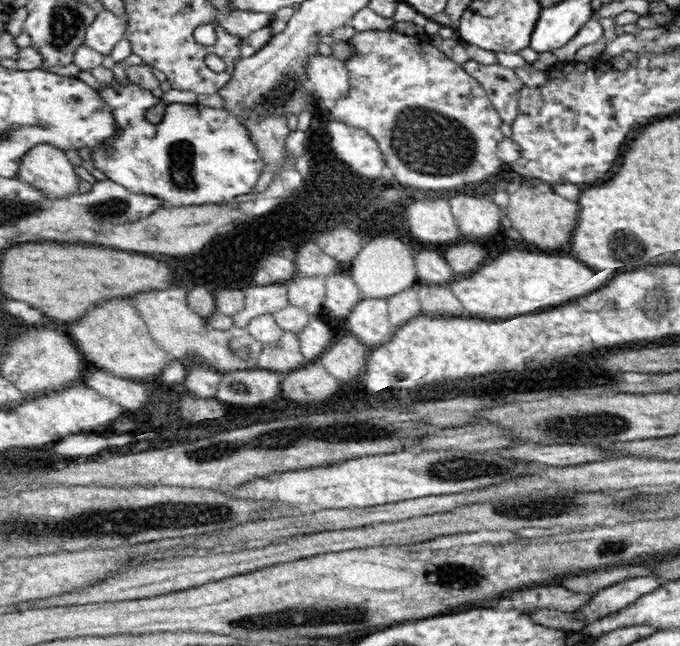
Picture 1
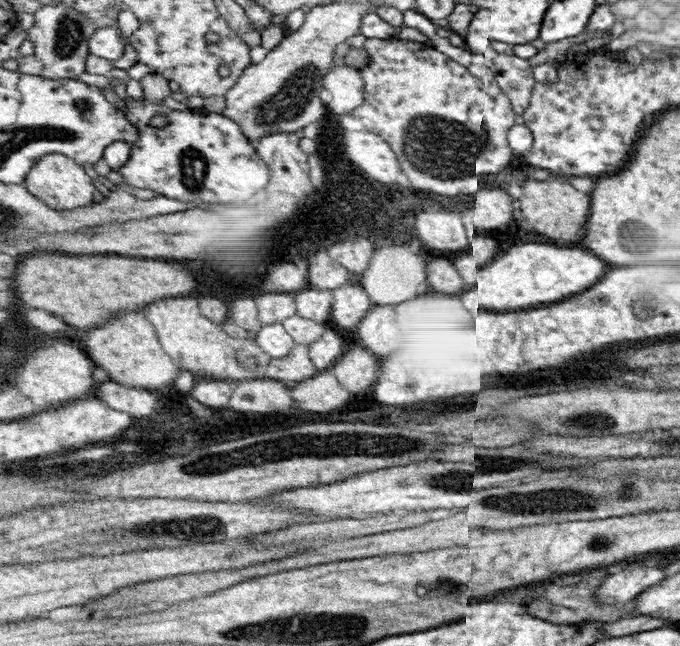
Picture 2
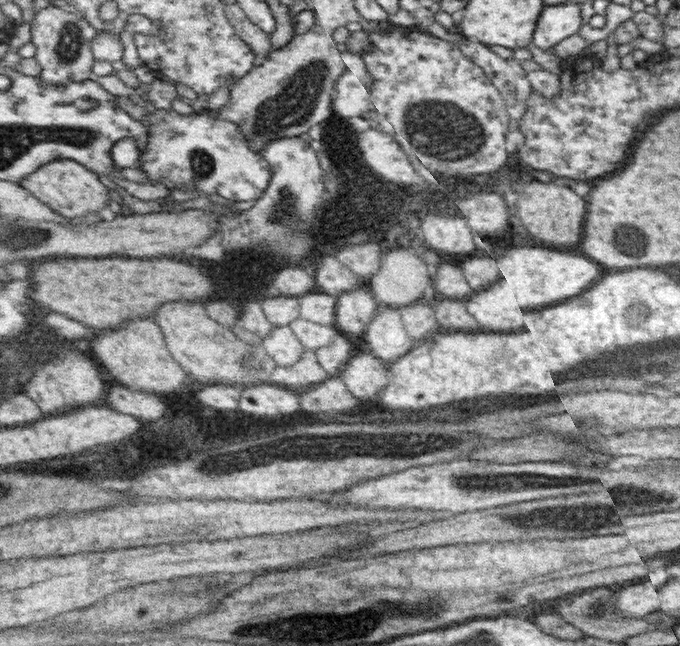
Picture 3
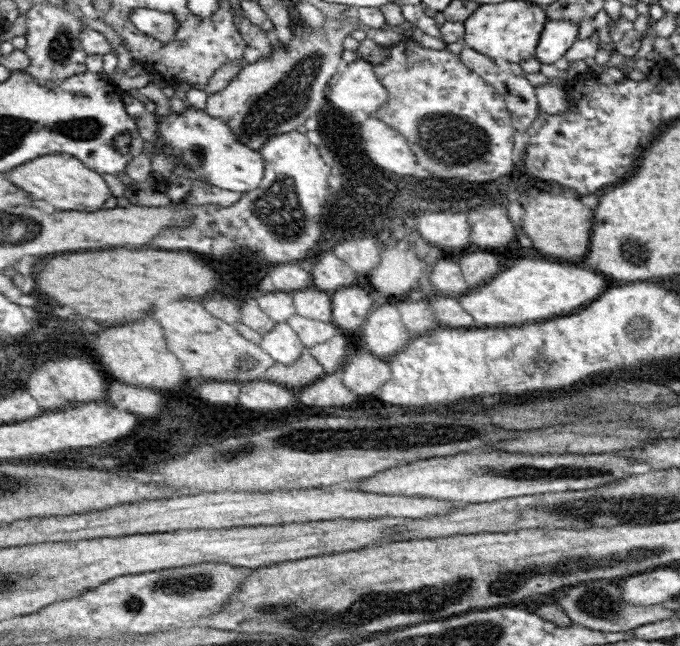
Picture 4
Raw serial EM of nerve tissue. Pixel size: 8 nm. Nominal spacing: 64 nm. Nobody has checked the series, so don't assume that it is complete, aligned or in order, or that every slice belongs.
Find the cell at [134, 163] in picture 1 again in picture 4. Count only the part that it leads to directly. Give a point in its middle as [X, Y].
[210, 146]

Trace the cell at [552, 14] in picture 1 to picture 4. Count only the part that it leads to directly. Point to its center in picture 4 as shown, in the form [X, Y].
[559, 37]

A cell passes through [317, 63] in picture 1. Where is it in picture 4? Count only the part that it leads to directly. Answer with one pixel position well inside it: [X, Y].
[358, 89]

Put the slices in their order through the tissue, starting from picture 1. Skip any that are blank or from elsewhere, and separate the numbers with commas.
1, 2, 3, 4

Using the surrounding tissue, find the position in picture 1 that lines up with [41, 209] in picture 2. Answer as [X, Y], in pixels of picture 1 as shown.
[32, 203]

